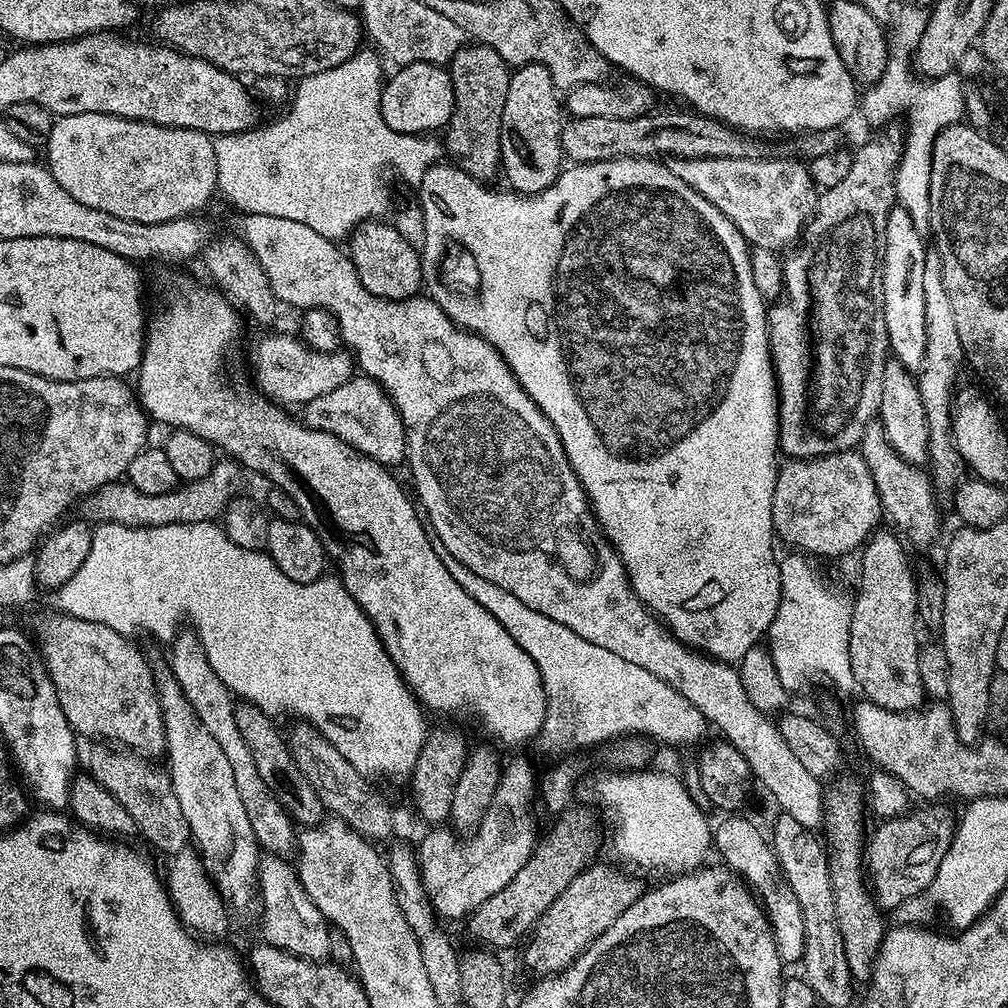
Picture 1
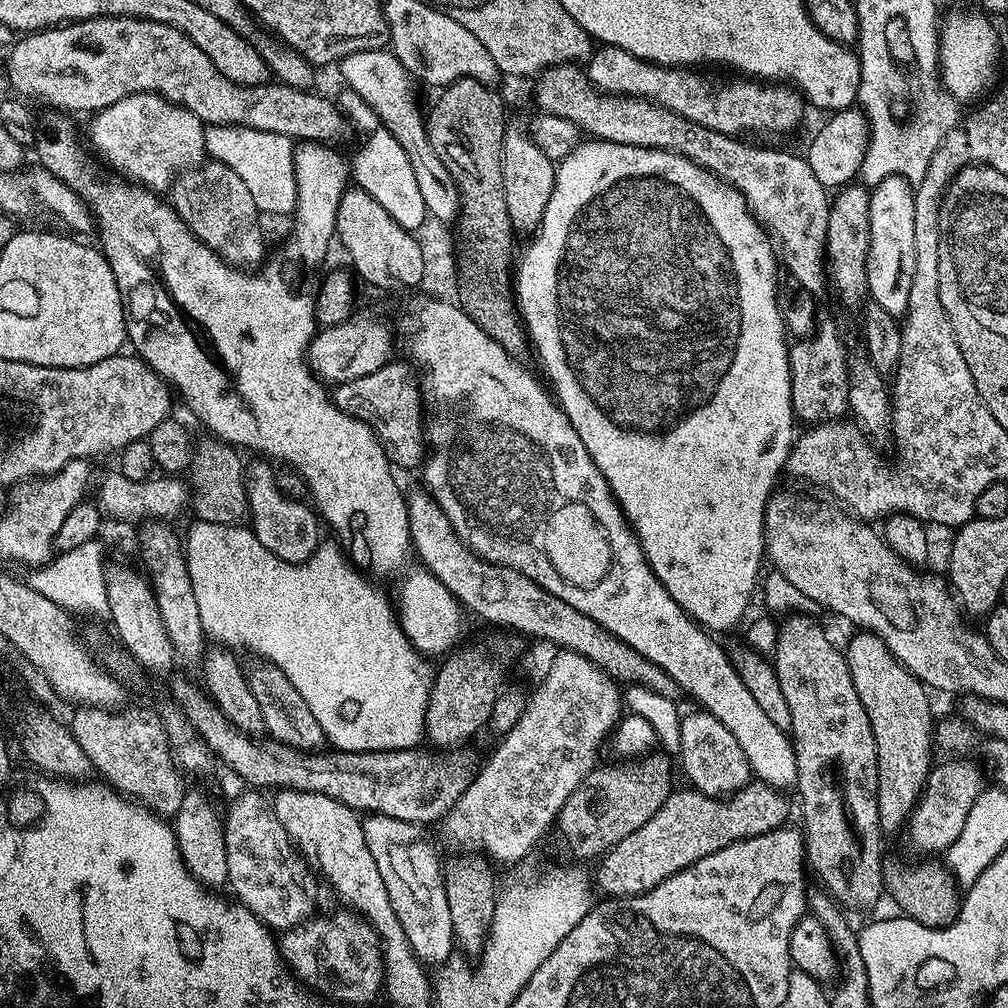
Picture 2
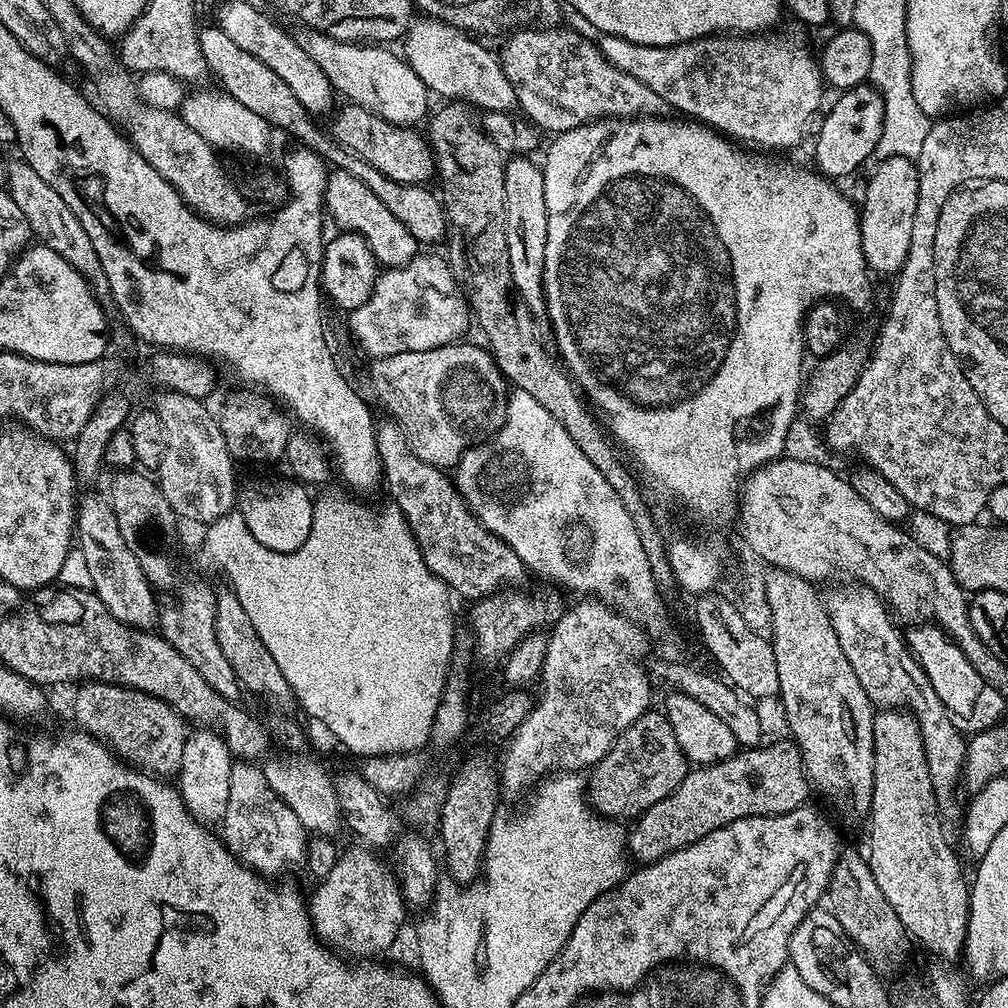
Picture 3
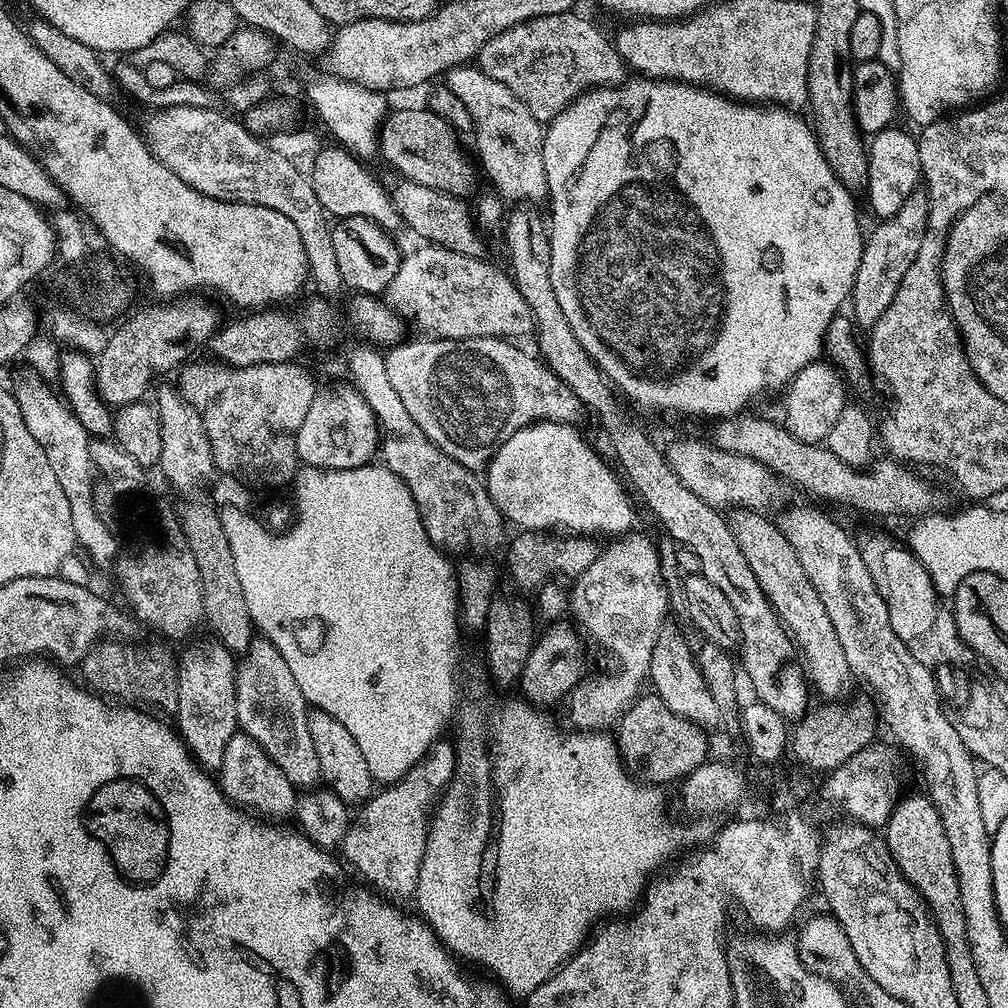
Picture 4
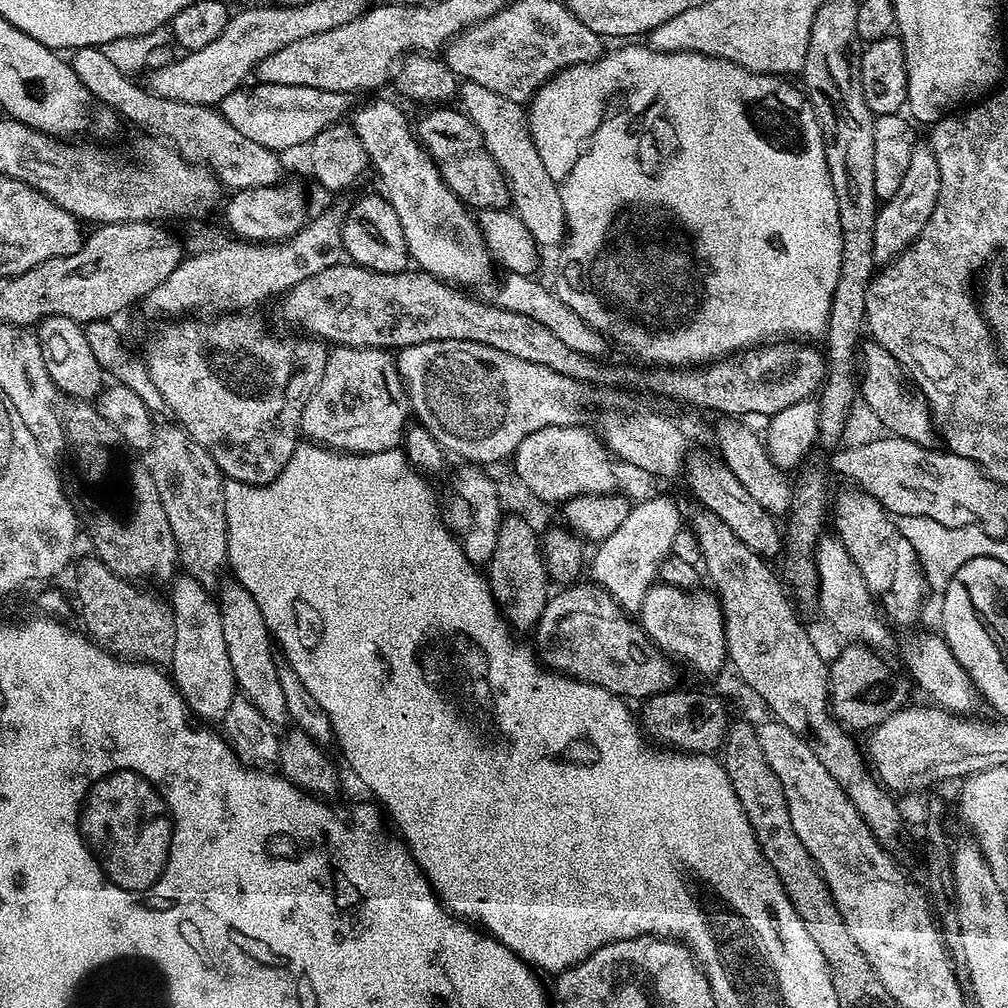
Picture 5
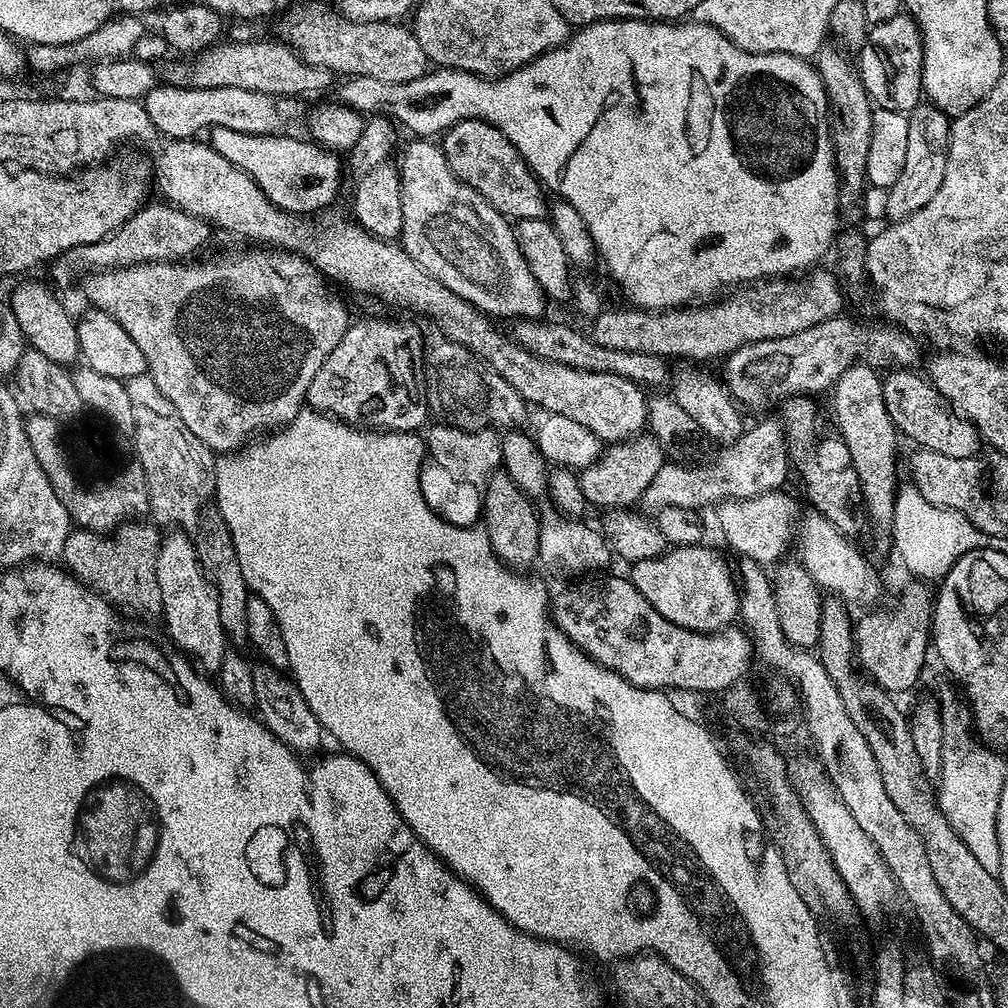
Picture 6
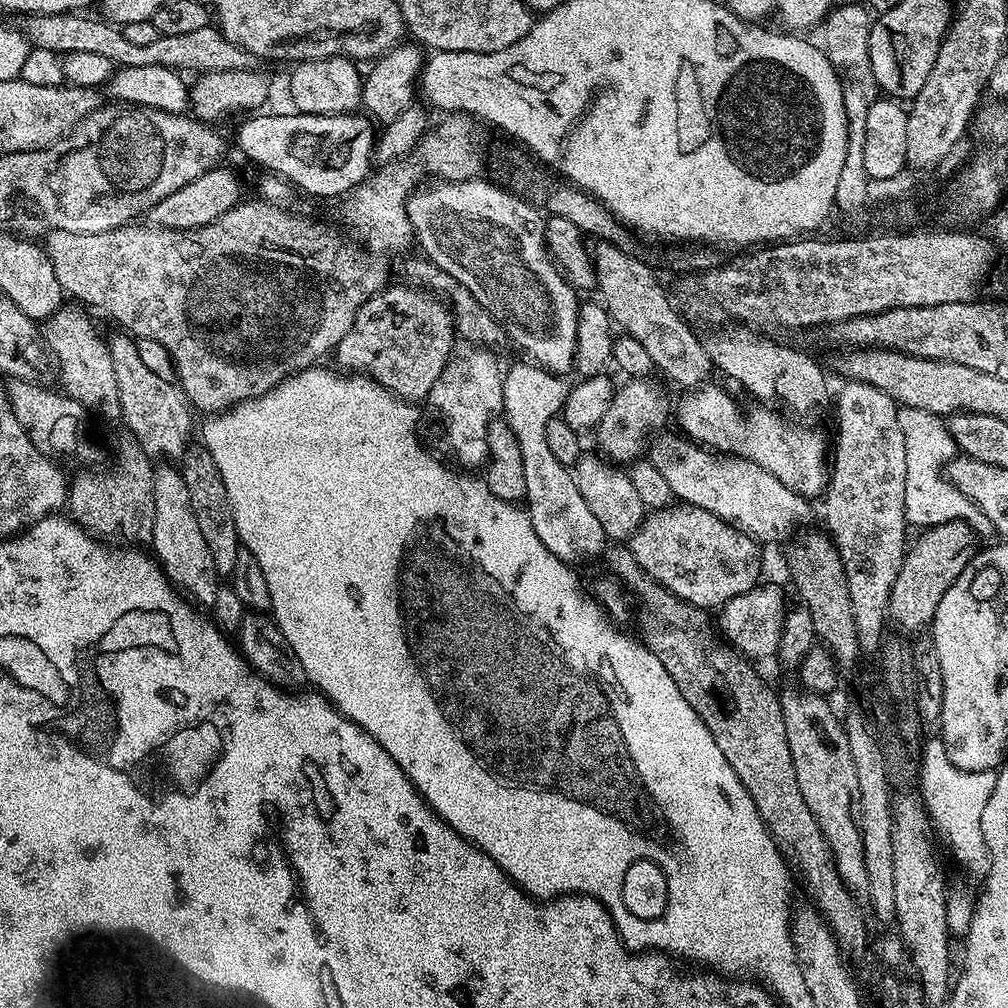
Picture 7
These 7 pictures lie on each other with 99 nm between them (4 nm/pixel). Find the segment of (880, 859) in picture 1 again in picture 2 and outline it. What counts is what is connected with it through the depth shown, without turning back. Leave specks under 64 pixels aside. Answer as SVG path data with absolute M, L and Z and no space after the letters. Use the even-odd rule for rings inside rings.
M950 758L946 764L937 763L929 772L924 793L902 829L904 844L916 855L913 857L935 857L932 856L935 852L947 853L948 847L958 842L958 834L962 834L962 826L966 826L966 818L970 815L970 806L974 806L974 802L986 791L985 769L968 759L972 758Z

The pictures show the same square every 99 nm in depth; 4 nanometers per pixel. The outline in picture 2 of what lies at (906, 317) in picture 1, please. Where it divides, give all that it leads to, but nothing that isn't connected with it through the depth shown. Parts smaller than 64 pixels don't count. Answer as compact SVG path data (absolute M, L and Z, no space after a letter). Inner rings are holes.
M891 176L882 182L874 185L870 192L870 246L868 248L868 294L870 300L886 310L887 314L895 318L903 317L904 313L908 310L908 303L910 302L910 286L914 283L914 202L916 201L916 193L913 185L909 184L907 180L901 176Z

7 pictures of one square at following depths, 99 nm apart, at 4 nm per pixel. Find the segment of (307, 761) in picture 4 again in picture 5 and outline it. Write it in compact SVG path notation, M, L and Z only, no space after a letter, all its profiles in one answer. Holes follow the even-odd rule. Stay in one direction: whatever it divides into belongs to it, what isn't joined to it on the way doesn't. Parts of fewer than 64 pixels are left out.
M229 579L221 583L218 588L218 603L221 612L223 640L226 642L226 651L230 654L230 664L233 666L233 678L236 687L267 720L279 722L284 720L288 712L286 695L282 694L281 683L278 682L278 670L275 666L277 653L274 651L274 642L266 626L266 618L262 618L262 610L258 610L258 602L250 598L250 590L246 590L236 579Z

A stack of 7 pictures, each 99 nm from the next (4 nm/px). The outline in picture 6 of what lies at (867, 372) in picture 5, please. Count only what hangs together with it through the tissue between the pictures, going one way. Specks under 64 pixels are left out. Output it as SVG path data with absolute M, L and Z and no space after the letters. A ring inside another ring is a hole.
M900 366L883 377L882 398L886 404L886 414L894 422L901 437L909 436L920 448L946 454L946 458L970 458L981 455L982 441L969 420L959 412L952 411L952 405L941 396L937 388L916 370Z

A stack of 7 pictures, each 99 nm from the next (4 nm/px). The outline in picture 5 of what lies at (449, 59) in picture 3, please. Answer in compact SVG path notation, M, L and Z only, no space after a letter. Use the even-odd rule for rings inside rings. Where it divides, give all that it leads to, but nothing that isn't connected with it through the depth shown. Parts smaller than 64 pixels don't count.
M478 82L461 83L458 100L459 103L464 103L461 104L462 110L479 130L487 153L501 168L508 183L513 209L530 230L536 244L542 248L563 245L567 239L567 224L561 194L534 146L523 105L495 94L494 90L489 90Z

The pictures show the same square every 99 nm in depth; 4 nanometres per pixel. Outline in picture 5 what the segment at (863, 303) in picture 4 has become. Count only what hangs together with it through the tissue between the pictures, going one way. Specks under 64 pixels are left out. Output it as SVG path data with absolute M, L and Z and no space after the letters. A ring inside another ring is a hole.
M917 143L914 154L910 158L910 167L902 177L894 198L883 201L874 222L873 258L880 266L901 256L922 234L926 222L930 222L930 214L934 214L934 206L938 202L938 194L942 186L942 174L938 174L938 160L934 158L931 147L927 143Z

